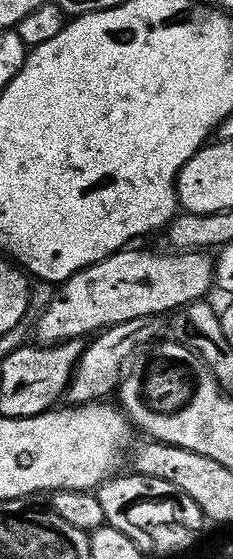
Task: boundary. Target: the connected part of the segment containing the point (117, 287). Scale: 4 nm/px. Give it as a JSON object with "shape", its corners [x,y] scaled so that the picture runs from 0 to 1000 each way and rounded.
{"shape":[[[545,444],[515,454],[489,454],[472,462],[455,462],[438,469],[395,472],[378,479],[361,479],[326,494],[296,497],[288,504],[262,506],[245,513],[249,528],[215,540],[215,549],[185,558],[163,569],[163,606],[159,610],[185,619],[236,619],[262,612],[305,612],[330,605],[356,608],[382,606],[391,601],[416,601],[446,590],[468,590],[476,583],[511,583],[536,576],[567,572],[601,572],[605,569],[652,569],[665,565],[730,565],[781,553],[781,549],[824,544],[828,540],[863,540],[888,531],[884,524],[906,517],[923,517],[918,479],[923,463],[884,451],[708,451],[712,454],[657,454],[644,447],[575,447],[592,444]]]}

